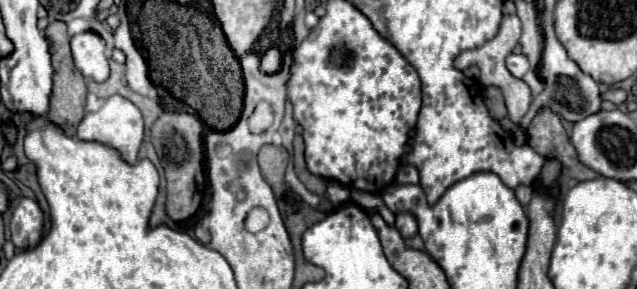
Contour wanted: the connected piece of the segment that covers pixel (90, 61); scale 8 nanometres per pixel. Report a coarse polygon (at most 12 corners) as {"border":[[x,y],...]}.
{"border":[[95,32],[71,38],[77,70],[97,82],[109,78],[105,40]]}

